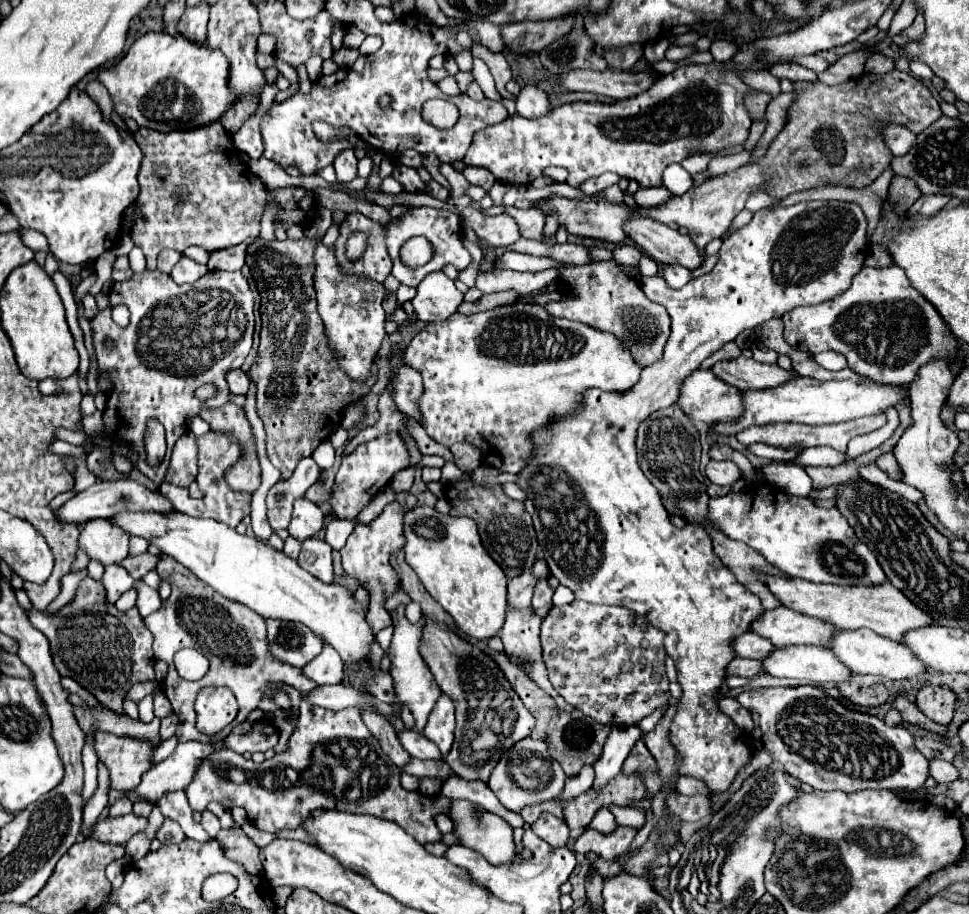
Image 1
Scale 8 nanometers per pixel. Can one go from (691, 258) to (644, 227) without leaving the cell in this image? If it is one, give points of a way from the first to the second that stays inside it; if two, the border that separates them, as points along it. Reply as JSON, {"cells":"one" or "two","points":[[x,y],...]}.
{"cells":"one","points":[[689,250],[663,241]]}

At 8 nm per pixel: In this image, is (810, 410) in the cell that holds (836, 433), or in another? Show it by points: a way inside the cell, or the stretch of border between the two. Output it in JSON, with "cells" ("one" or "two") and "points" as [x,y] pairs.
{"cells":"two","points":[[811,425],[824,425]]}

